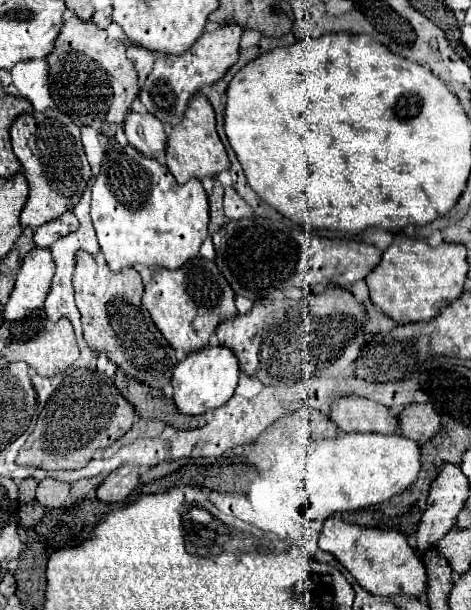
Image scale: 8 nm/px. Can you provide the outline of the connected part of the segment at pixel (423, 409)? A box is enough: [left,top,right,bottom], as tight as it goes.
[398,403,440,443]

